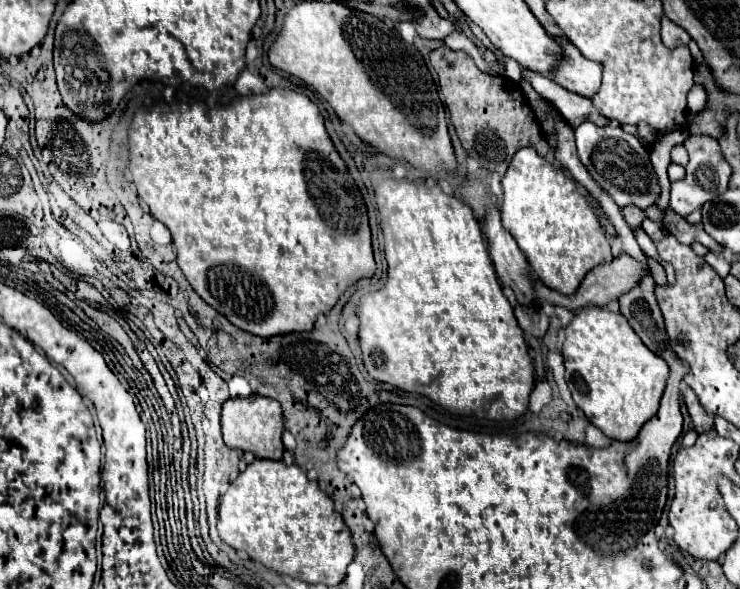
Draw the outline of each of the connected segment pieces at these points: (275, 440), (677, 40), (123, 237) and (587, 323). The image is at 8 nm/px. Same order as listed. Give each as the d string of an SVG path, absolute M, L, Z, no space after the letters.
M250 395L250 397L236 397L228 399L222 407L222 435L224 443L232 449L240 451L252 451L260 459L282 459L284 445L282 445L282 435L284 423L282 423L282 409L280 403L268 397L260 395Z
M662 15L662 41L666 47L678 47L678 45L688 45L690 43L690 35L676 25L674 21L670 21L666 15Z
M98 221L98 227L100 227L102 235L104 235L114 247L118 247L118 249L122 249L122 251L130 249L128 233L126 233L126 229L124 229L120 223L116 223L116 221Z
M584 307L576 311L564 333L562 357L574 403L606 437L618 441L634 439L640 427L658 411L668 365L636 337L622 313Z

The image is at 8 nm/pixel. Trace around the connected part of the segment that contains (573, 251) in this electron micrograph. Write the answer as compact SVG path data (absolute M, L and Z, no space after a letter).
M534 149L514 153L502 189L502 225L512 233L534 275L546 287L562 295L574 293L590 269L612 259L610 243L588 199L578 193L576 183L564 169L538 157Z

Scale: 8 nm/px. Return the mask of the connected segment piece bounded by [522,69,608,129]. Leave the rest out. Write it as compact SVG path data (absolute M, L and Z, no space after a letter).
M522 69L524 79L534 87L534 91L546 99L552 107L556 107L556 111L566 117L566 121L570 121L570 125L576 129L580 123L590 121L594 125L606 125L608 119L602 117L592 105L590 99L582 97L582 95L574 95L570 91L566 91L564 87L560 87L558 83L554 83L550 77L530 71L530 69Z

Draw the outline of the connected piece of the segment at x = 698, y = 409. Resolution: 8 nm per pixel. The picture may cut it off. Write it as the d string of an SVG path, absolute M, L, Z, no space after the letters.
M686 389L686 391L684 391L684 403L686 403L686 409L688 409L690 417L692 417L694 429L696 429L698 433L710 431L710 429L714 427L714 417L702 409L702 405L698 403L698 399L696 399L696 395L694 395L692 389Z

